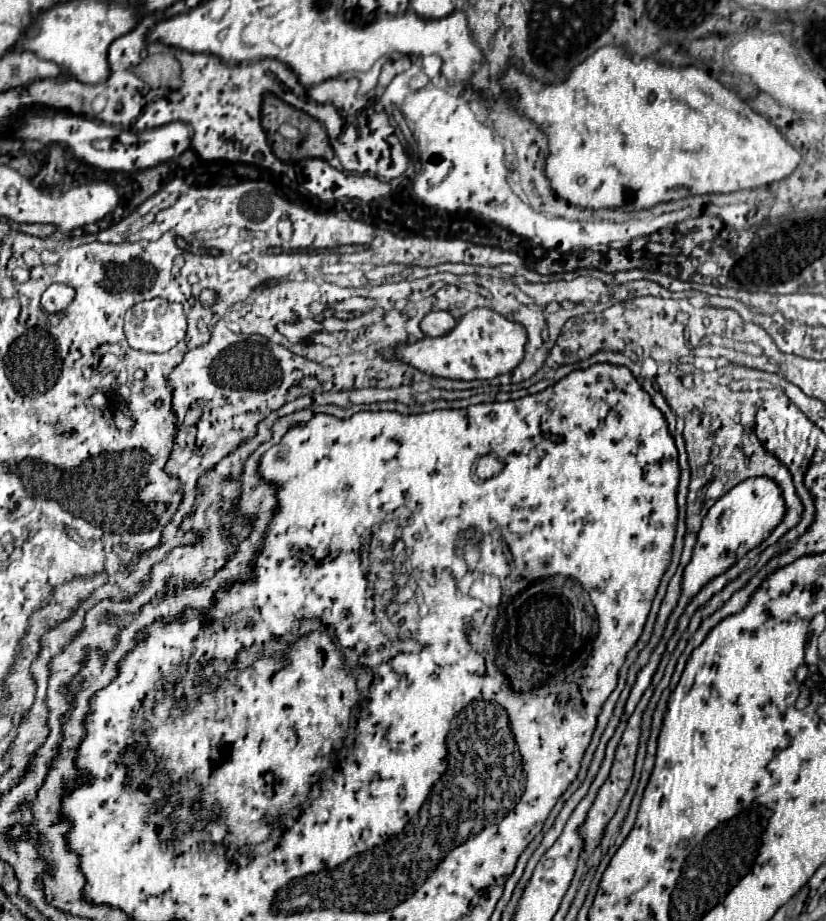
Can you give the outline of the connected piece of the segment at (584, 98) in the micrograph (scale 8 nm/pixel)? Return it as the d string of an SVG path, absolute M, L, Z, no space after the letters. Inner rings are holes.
M624 47L598 49L570 73L566 83L556 87L544 87L520 73L512 59L500 83L506 91L518 91L518 107L534 123L542 125L542 131L548 135L550 155L546 175L552 189L568 203L586 209L614 207L634 211L688 195L758 189L788 177L800 163L800 153L766 117L752 111L748 103L720 85L704 69L674 69L654 59L642 59L638 63L626 55ZM602 99L606 99L606 109L602 109L602 103L596 103Z

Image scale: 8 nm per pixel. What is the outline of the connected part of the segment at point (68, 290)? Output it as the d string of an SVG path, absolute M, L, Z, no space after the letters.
M54 283L54 285L50 285L50 287L44 291L40 303L42 303L42 307L44 307L48 313L60 313L60 311L64 311L64 309L72 303L74 295L76 295L74 287L62 285L62 283Z

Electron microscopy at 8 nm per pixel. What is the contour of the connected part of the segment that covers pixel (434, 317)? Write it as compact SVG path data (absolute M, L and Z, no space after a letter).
M432 311L422 319L420 327L428 337L442 337L456 327L456 319L448 311Z

